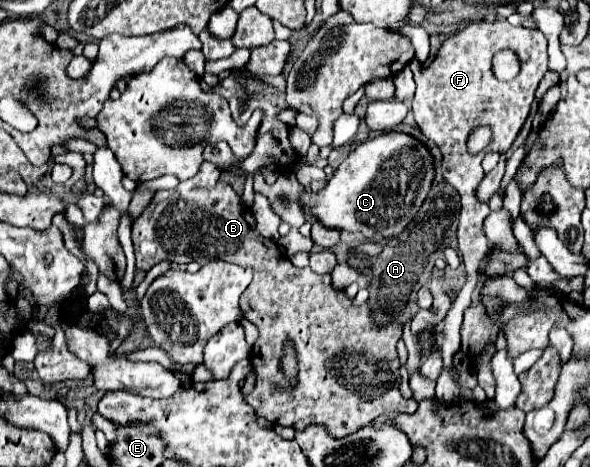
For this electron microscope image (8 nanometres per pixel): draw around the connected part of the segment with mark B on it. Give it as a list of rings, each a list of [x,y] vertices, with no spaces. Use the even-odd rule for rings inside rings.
[[[203,163],[195,177],[181,181],[171,191],[159,191],[155,195],[147,211],[135,221],[131,233],[137,269],[149,271],[155,263],[161,261],[197,261],[203,265],[213,259],[253,267],[255,277],[249,289],[245,289],[241,295],[241,311],[259,329],[259,339],[251,347],[249,355],[257,383],[249,395],[243,395],[243,399],[257,411],[257,415],[265,417],[271,425],[293,427],[295,431],[303,431],[309,425],[323,425],[333,439],[343,439],[367,425],[371,421],[371,413],[413,413],[417,409],[417,401],[405,399],[399,391],[401,363],[397,355],[397,341],[403,335],[401,323],[375,323],[371,317],[369,303],[353,305],[353,299],[349,299],[343,289],[335,289],[331,285],[331,275],[319,275],[309,267],[295,267],[275,241],[265,239],[255,231],[253,213],[241,203],[239,195],[229,185],[223,185],[219,181],[219,175],[221,173],[215,165]],[[285,337],[293,337],[301,361],[301,377],[295,385],[295,391],[291,391],[291,387],[285,387],[287,381],[279,371],[279,359],[283,355]]]

